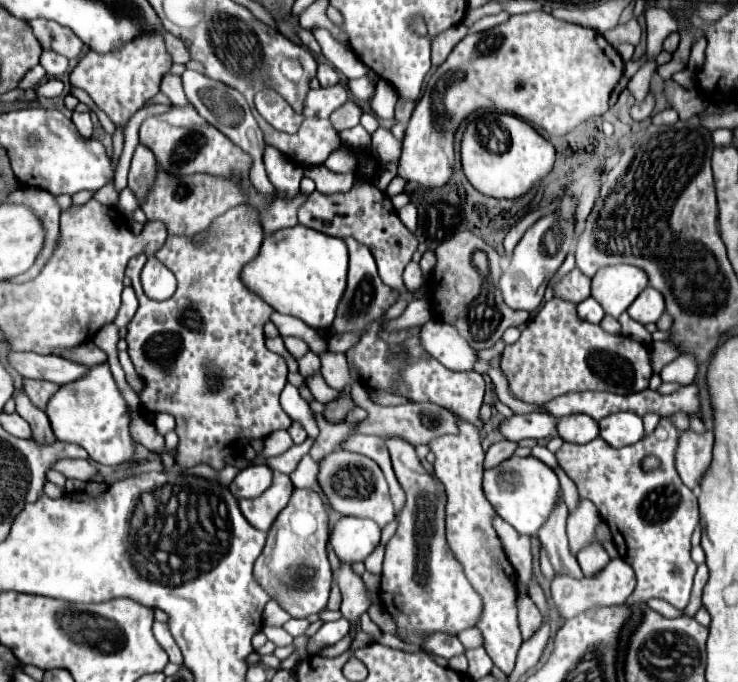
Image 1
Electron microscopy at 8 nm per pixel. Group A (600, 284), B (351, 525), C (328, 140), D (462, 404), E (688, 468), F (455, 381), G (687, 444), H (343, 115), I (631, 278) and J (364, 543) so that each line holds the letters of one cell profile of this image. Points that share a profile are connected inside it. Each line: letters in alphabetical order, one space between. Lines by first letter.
A I
B J
C
D F
E G
H

